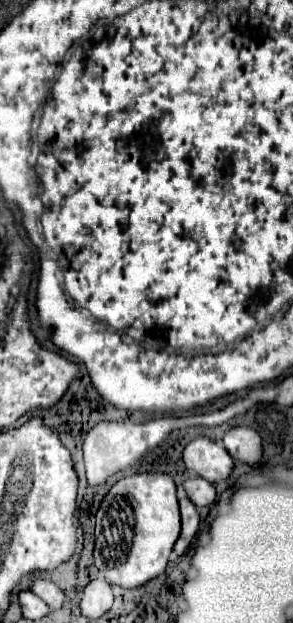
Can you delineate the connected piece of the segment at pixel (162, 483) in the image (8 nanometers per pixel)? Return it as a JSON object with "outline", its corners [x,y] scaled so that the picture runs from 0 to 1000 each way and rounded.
{"outline":[[[457,761],[430,764],[382,780],[362,799],[341,809],[328,825],[328,876],[321,876],[321,899],[328,912],[348,928],[375,931],[389,941],[416,941],[430,947],[478,944],[498,934],[560,921],[573,909],[573,892],[608,867],[614,857],[614,822],[601,803],[601,780],[594,770],[567,761]]]}

